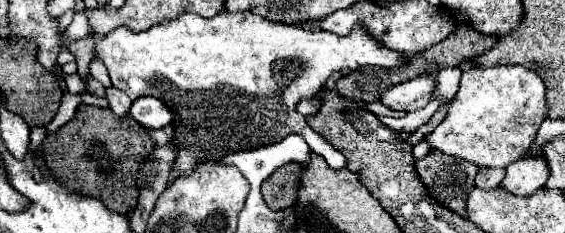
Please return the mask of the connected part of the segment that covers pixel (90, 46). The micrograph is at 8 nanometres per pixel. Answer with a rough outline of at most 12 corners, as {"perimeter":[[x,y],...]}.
{"perimeter":[[94,38],[70,44],[76,58],[78,74],[88,74],[88,66],[94,58]]}

